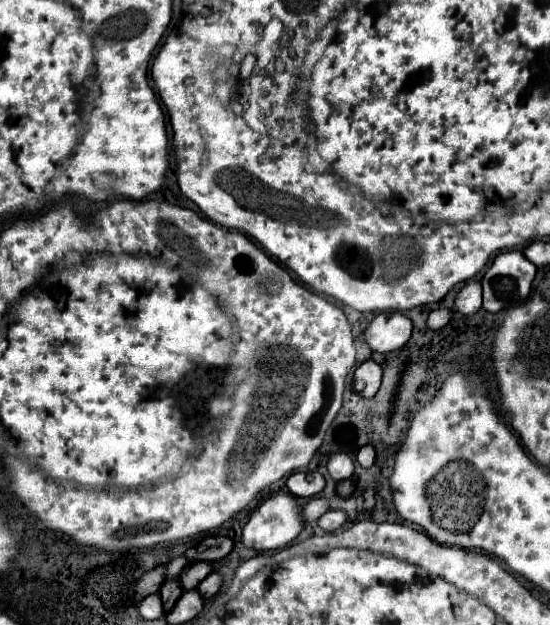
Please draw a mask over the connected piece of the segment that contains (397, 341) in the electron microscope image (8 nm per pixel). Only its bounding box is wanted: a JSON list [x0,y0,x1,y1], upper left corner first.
[364,313,412,353]

